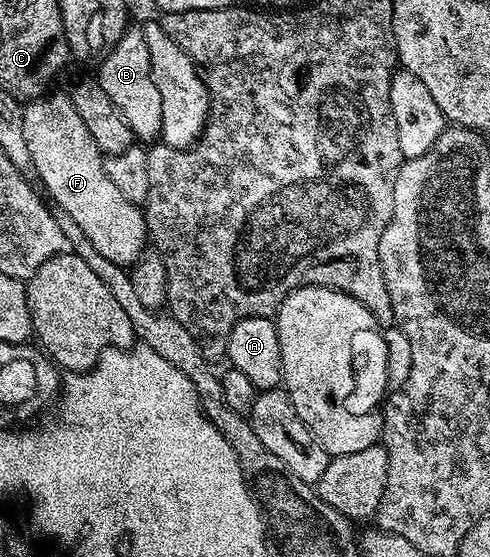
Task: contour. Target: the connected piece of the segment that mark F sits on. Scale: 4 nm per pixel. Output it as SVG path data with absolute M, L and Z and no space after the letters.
M49 93L39 99L31 100L24 107L22 137L30 153L31 170L36 170L36 175L40 178L39 186L46 195L48 190L47 198L57 208L60 206L68 214L69 221L84 234L83 242L87 246L98 249L98 253L102 253L106 261L114 261L119 267L128 269L139 262L150 243L148 220L145 219L143 210L137 204L126 201L126 197L122 197L122 192L110 182L110 177L106 177L105 156L98 149L94 137L90 137L90 129L86 129L82 117L78 117L78 109L74 109L67 94Z

